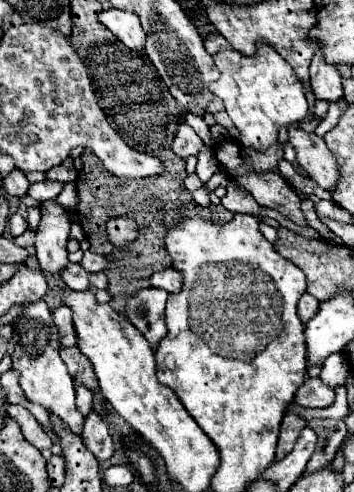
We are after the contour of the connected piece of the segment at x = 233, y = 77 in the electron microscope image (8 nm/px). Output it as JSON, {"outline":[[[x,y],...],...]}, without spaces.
{"outline":[[[259,45],[255,57],[245,57],[235,49],[221,49],[213,59],[221,77],[211,83],[211,91],[223,99],[225,111],[239,131],[237,141],[241,143],[241,149],[263,153],[273,145],[281,145],[279,129],[305,119],[309,107],[303,85],[299,83],[293,67],[273,47]]]}

